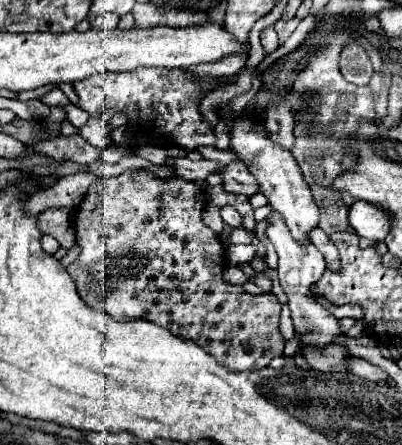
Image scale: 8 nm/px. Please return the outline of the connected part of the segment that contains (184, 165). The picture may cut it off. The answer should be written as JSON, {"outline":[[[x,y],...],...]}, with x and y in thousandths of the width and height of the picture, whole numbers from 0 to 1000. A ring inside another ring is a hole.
{"outline":[[[415,353],[410,371],[425,371],[440,398],[470,402],[470,407],[510,407],[530,380],[540,380],[540,366],[500,357],[500,362],[470,362],[465,353]]]}

